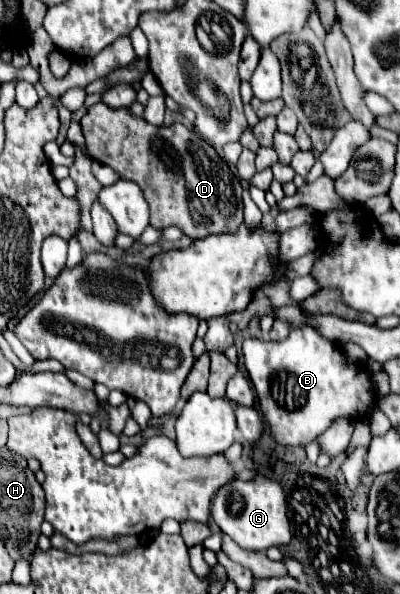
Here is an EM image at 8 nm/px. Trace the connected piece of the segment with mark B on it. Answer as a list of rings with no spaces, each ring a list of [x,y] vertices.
[[[310,326],[292,328],[288,338],[282,342],[264,342],[264,340],[248,338],[242,344],[242,356],[258,396],[258,406],[260,406],[266,430],[270,432],[274,442],[280,446],[298,448],[306,444],[314,440],[314,436],[322,434],[340,416],[364,418],[368,414],[368,406],[372,406],[374,402],[374,388],[372,388],[372,378],[368,370],[356,364],[348,364],[342,350],[330,340],[322,338]]]

